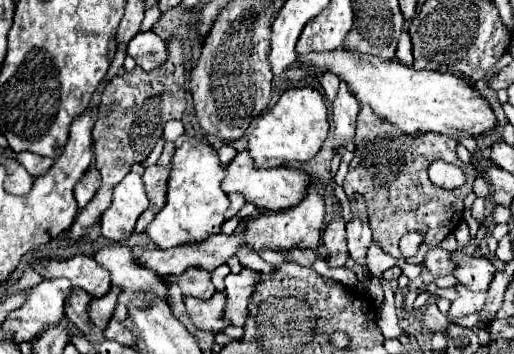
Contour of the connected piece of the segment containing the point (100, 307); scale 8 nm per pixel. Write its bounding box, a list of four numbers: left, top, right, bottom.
[89,288,119,330]

